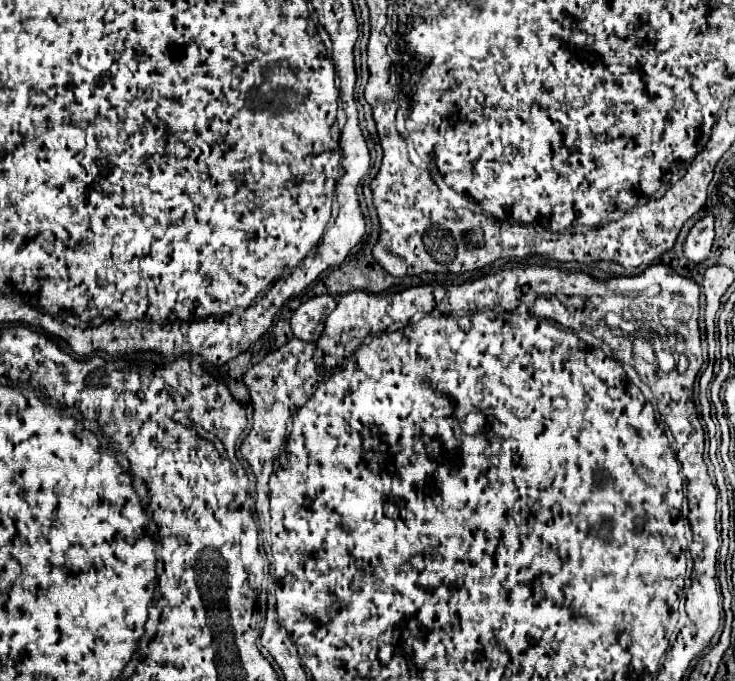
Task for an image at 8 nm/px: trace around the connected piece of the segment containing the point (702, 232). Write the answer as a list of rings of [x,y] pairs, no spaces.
[[[706,214],[692,226],[690,234],[686,236],[686,242],[684,242],[686,258],[694,260],[696,264],[706,260],[712,248],[712,240],[714,240],[714,216]]]

